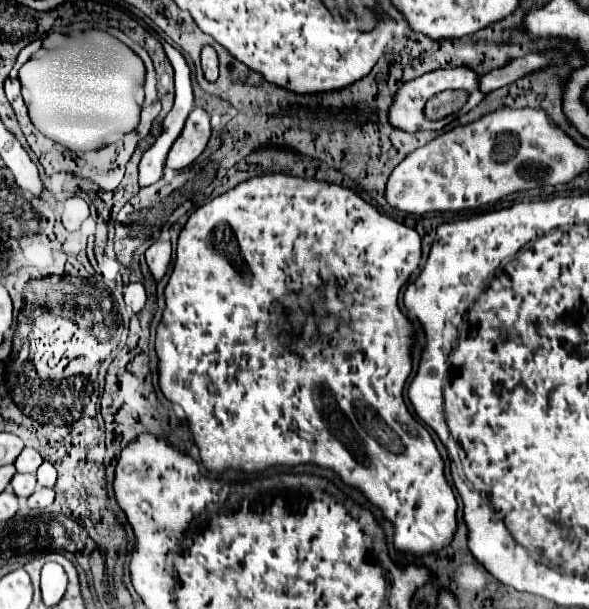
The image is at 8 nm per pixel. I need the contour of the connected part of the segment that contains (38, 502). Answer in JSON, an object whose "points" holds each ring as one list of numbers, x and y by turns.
{"points":[[38,488,27,500,27,505,31,509,45,509,50,506,55,499,55,491,52,488]]}

